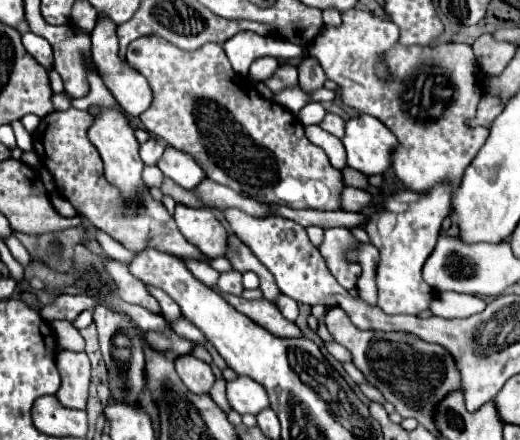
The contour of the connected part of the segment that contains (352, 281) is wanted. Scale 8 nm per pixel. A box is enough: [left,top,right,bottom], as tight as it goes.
[319,228,361,290]

